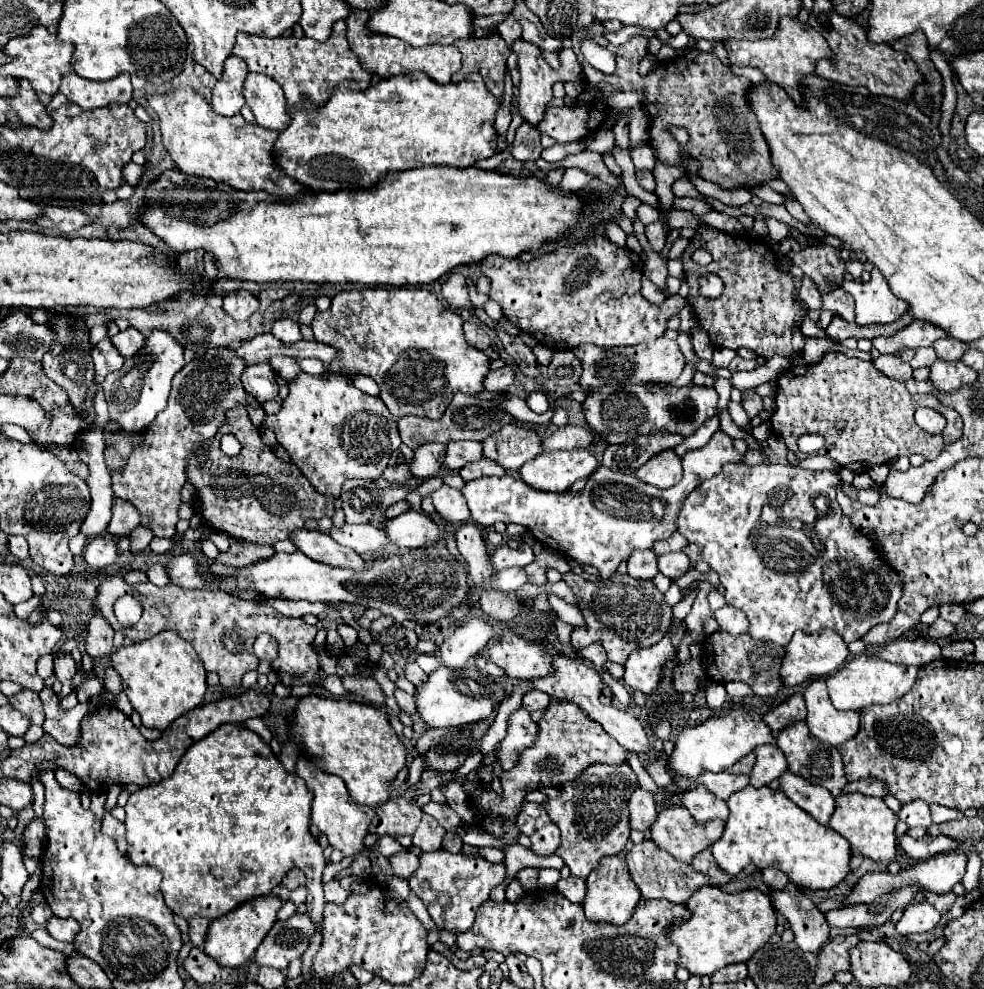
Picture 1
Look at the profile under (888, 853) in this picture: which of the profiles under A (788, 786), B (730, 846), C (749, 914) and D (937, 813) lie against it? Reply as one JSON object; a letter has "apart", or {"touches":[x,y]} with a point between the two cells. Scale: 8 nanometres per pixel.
{"A":{"touches":[832,811]},"B":{"touches":[842,836]},"C":"apart","D":"apart"}

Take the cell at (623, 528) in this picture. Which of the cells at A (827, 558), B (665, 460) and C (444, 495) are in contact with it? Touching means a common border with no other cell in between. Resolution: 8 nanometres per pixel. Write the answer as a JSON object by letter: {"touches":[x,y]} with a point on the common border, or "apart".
{"A":{"touches":[699,484]},"B":{"touches":[657,486]},"C":{"touches":[466,504]}}

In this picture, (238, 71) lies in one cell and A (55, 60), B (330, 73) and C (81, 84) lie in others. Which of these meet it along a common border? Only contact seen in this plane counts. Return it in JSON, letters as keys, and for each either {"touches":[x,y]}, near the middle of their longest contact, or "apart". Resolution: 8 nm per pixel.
{"A":"apart","B":{"touches":[243,59]},"C":"apart"}

